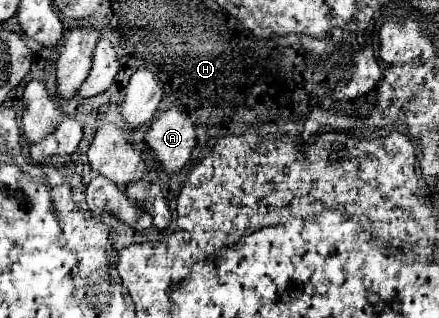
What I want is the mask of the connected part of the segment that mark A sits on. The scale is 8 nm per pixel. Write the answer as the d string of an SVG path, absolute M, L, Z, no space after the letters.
M171 105L155 117L147 129L145 143L155 151L155 159L161 161L169 175L177 173L195 147L195 125L187 109Z

